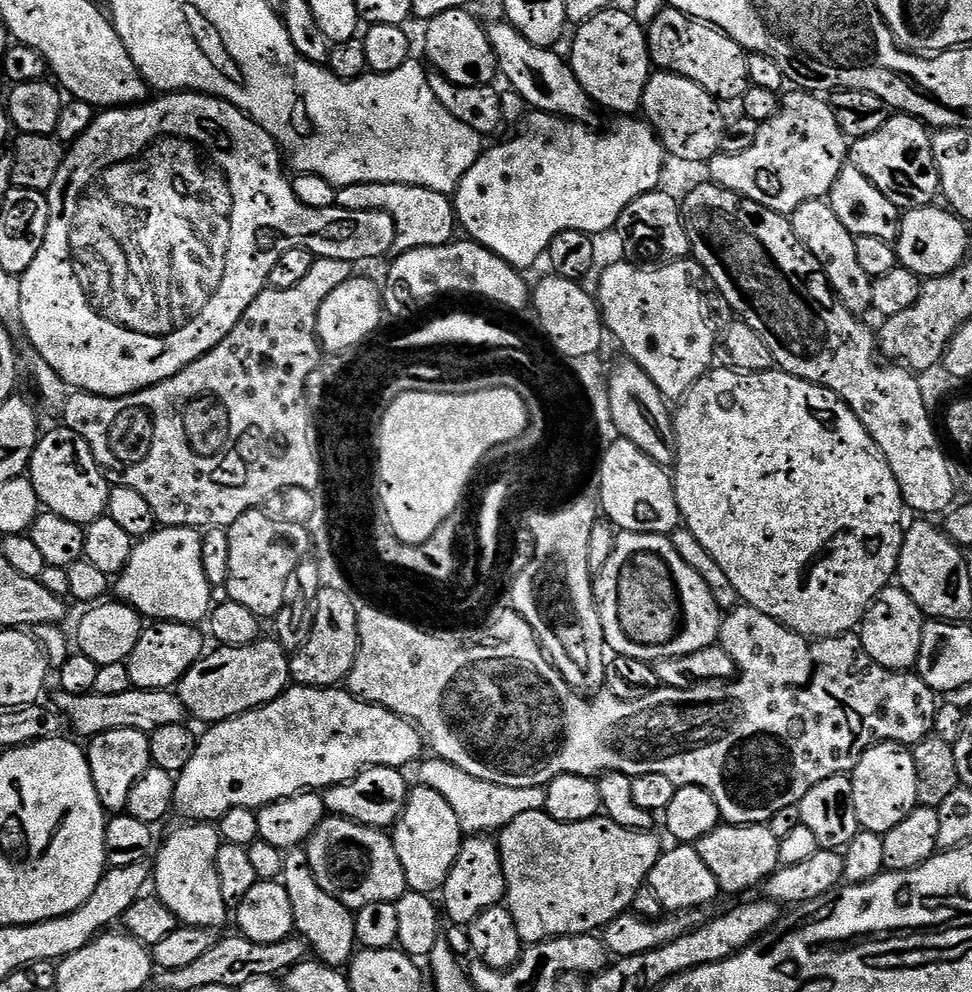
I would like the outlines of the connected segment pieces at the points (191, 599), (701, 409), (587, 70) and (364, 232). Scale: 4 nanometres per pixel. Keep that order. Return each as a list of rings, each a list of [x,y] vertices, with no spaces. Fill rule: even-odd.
[[[157,527],[156,531],[143,537],[133,547],[128,565],[115,581],[114,592],[120,595],[117,597],[123,603],[129,604],[140,613],[141,617],[149,621],[173,620],[179,624],[199,625],[207,617],[214,604],[214,599],[212,600],[214,585],[206,578],[206,570],[202,568],[201,533],[195,528]]]
[[[716,366],[709,370],[708,373],[683,396],[679,401],[678,407],[680,407],[680,409],[675,409],[674,412],[674,423],[676,426],[674,483],[676,485],[676,501],[678,502],[680,518],[683,527],[688,528],[690,534],[694,534],[694,538],[698,538],[698,542],[702,542],[702,546],[706,546],[706,550],[710,550],[711,556],[714,557],[714,562],[718,562],[718,566],[722,566],[722,570],[726,570],[726,575],[729,576],[730,582],[734,582],[734,590],[738,590],[741,601],[743,601],[747,607],[762,610],[762,614],[774,618],[779,624],[786,625],[790,630],[794,630],[798,634],[817,640],[824,640],[827,636],[846,636],[853,630],[859,629],[860,622],[864,619],[865,614],[868,613],[868,607],[872,605],[876,595],[878,595],[883,588],[889,587],[896,576],[896,567],[900,561],[900,547],[904,541],[904,533],[906,531],[906,519],[904,520],[906,509],[904,507],[902,494],[898,490],[898,482],[894,478],[894,474],[890,470],[890,466],[886,462],[882,450],[876,445],[874,438],[866,430],[866,426],[862,426],[860,419],[852,413],[846,401],[828,388],[824,388],[821,384],[811,384],[809,380],[791,376],[788,372],[779,370],[773,370],[771,372],[737,372],[734,368]]]
[[[609,6],[575,30],[570,63],[593,105],[600,107],[601,104],[612,112],[620,112],[616,114],[639,113],[650,75],[645,25],[638,23],[631,11],[619,12],[616,6]]]
[[[170,92],[157,97],[157,100],[152,98],[143,104],[101,111],[90,130],[86,130],[86,134],[82,134],[82,138],[67,149],[58,178],[54,178],[54,186],[50,186],[46,194],[50,222],[46,226],[42,250],[38,250],[38,258],[34,258],[23,276],[19,277],[22,332],[32,343],[31,351],[46,358],[48,365],[67,382],[69,389],[93,392],[96,396],[128,396],[131,392],[141,392],[153,384],[169,380],[214,350],[214,346],[218,346],[218,342],[234,330],[238,318],[242,318],[242,314],[249,312],[261,299],[263,292],[260,291],[269,287],[268,275],[270,270],[274,270],[274,262],[278,262],[286,250],[305,248],[321,261],[341,260],[344,264],[356,264],[359,260],[380,260],[389,255],[396,237],[394,218],[385,212],[346,210],[335,206],[311,208],[302,203],[294,194],[292,180],[284,177],[284,164],[280,161],[282,152],[275,138],[266,134],[258,122],[230,102],[216,96],[205,96],[202,92]],[[160,132],[180,132],[180,136],[192,136],[192,140],[200,140],[200,144],[208,144],[208,148],[216,152],[216,160],[220,160],[220,164],[228,168],[228,176],[232,176],[232,192],[236,192],[236,220],[232,220],[232,256],[228,256],[228,276],[224,276],[224,284],[220,284],[220,296],[208,304],[208,312],[204,312],[196,324],[188,324],[180,336],[172,336],[172,340],[144,340],[144,336],[128,336],[128,332],[120,332],[120,328],[112,328],[112,324],[104,324],[104,320],[96,320],[96,316],[88,312],[88,304],[84,304],[84,296],[80,296],[80,288],[76,288],[76,280],[72,280],[72,268],[68,268],[68,244],[64,244],[64,212],[68,212],[68,208],[64,208],[64,200],[72,204],[72,200],[80,196],[80,188],[88,184],[88,176],[96,176],[104,164],[112,164],[112,160],[120,160],[120,156],[132,156],[140,144],[148,144],[148,140],[152,140],[152,136],[160,136]]]

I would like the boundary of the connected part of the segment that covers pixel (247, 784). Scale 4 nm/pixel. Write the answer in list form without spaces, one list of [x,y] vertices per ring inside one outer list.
[[[292,686],[281,694],[277,700],[264,704],[260,708],[254,708],[250,712],[244,712],[240,716],[234,716],[231,720],[221,720],[219,724],[213,724],[207,729],[205,736],[199,737],[194,758],[186,762],[184,769],[176,776],[176,803],[174,805],[177,813],[184,815],[183,819],[188,822],[218,822],[230,810],[235,808],[255,808],[257,810],[265,804],[273,804],[275,800],[285,800],[287,796],[296,796],[305,790],[327,790],[336,784],[344,784],[359,776],[367,768],[399,768],[407,769],[407,764],[415,765],[421,759],[420,744],[422,748],[422,733],[411,720],[394,714],[377,704],[368,704],[353,696],[351,692],[343,687],[334,688],[306,688],[303,686]]]

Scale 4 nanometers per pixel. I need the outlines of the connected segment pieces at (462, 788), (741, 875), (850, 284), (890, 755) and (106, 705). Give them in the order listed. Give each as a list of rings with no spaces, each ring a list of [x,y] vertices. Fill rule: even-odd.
[[[439,758],[421,759],[419,783],[423,787],[435,790],[442,794],[446,802],[450,802],[450,810],[458,817],[461,833],[464,834],[488,834],[491,833],[492,816],[497,820],[497,825],[503,826],[525,807],[529,793],[524,790],[513,791],[511,788],[496,788],[490,782],[482,782],[482,778],[474,778],[474,774],[466,774],[466,770],[458,770],[450,762]],[[492,792],[496,794],[496,801],[492,804]]]
[[[724,822],[713,832],[696,841],[694,847],[698,850],[698,854],[702,854],[702,862],[706,862],[706,866],[710,866],[710,874],[714,874],[721,893],[724,894],[727,892],[748,892],[751,888],[756,887],[759,889],[768,877],[775,874],[776,869],[781,867],[780,839],[772,833],[768,824],[730,824]]]
[[[811,200],[798,206],[798,210],[791,213],[790,219],[794,234],[798,234],[805,248],[814,254],[814,258],[818,258],[840,303],[857,314],[864,314],[864,311],[867,313],[872,307],[873,277],[862,270],[854,251],[856,237],[850,234],[850,230],[846,230],[846,226],[842,226],[842,222],[838,222],[838,214],[834,214],[832,205],[824,200]]]
[[[895,742],[874,744],[862,754],[858,766],[850,773],[854,814],[858,814],[861,829],[885,833],[894,830],[906,814],[920,804],[918,798],[918,770],[914,770],[912,748]]]
[[[131,688],[126,694],[102,694],[97,696],[75,696],[69,692],[57,691],[55,711],[77,732],[77,737],[91,738],[106,734],[110,730],[138,730],[151,733],[162,726],[183,724],[186,720],[184,704],[175,691],[162,688]]]

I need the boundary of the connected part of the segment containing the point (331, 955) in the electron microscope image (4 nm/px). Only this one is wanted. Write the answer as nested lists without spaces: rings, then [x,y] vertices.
[[[303,847],[293,848],[285,855],[282,883],[286,894],[290,894],[290,906],[294,906],[295,931],[307,941],[315,959],[338,969],[351,964],[358,951],[353,909],[318,886],[318,878],[314,878],[314,870],[310,870],[310,858]]]

